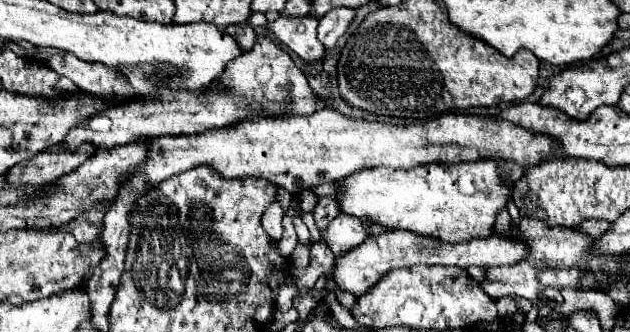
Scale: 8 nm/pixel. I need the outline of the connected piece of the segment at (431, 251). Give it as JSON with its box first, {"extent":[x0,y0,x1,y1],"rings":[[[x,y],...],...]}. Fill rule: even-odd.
{"extent":[333,230,525,294],"rings":[[[393,230],[393,232],[383,232],[377,236],[369,236],[365,242],[361,242],[357,248],[335,256],[335,268],[333,268],[333,280],[335,284],[351,294],[361,294],[365,286],[373,286],[381,274],[387,274],[389,270],[395,268],[405,268],[413,264],[443,264],[443,266],[459,266],[459,268],[469,268],[469,266],[509,266],[517,264],[525,256],[525,246],[519,242],[513,242],[509,238],[499,238],[499,236],[489,236],[489,238],[471,238],[465,242],[437,242],[431,238],[417,238],[417,234],[409,234],[407,230]]]}

